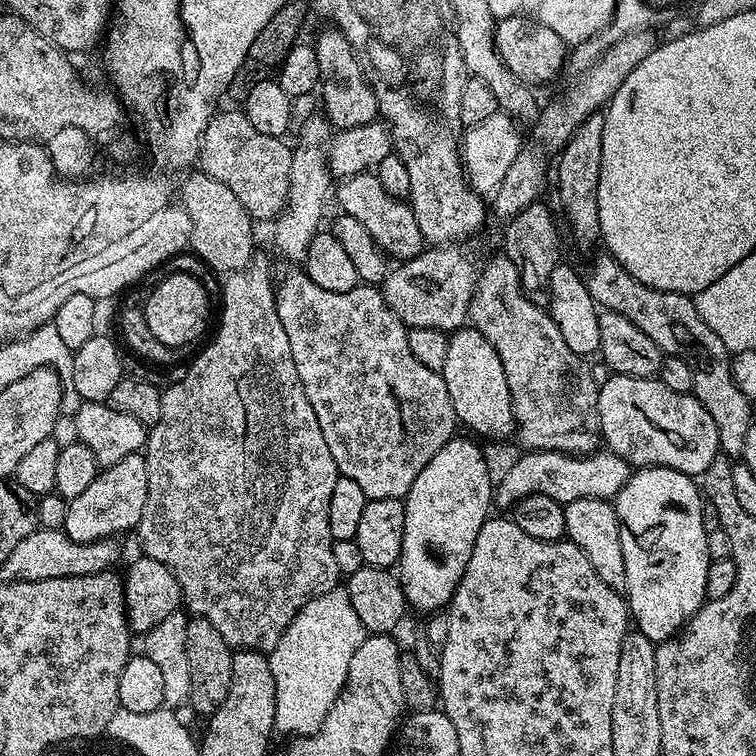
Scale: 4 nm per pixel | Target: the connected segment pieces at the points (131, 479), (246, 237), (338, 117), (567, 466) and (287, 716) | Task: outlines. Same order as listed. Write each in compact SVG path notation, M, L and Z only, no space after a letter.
M140 452L122 458L122 462L101 467L94 482L78 498L68 501L68 513L63 531L74 542L94 542L119 537L119 532L131 533L142 518L148 493L148 462Z
M205 172L194 174L180 188L179 203L190 214L192 229L188 239L191 251L196 251L216 272L231 274L242 270L252 260L252 227L254 221L229 188L222 186Z
M328 26L328 29L314 40L314 47L318 54L320 71L318 96L322 101L323 115L328 117L333 129L353 128L373 123L378 116L376 94L362 67L360 57L356 55L347 38L340 33L339 28Z
M607 450L589 452L586 456L572 456L569 452L525 451L504 473L499 473L494 484L494 504L498 509L511 509L523 496L546 494L559 504L578 502L578 498L598 498L615 501L626 486L630 466L618 454Z
M334 587L320 596L315 596L310 602L306 602L306 606L302 606L302 610L298 610L294 622L286 626L282 638L278 640L278 646L274 646L274 650L267 653L270 674L274 674L274 722L277 733L285 732L285 737L295 738L313 736L320 731L326 722L326 714L330 714L330 706L334 706L346 682L350 658L354 658L358 646L362 646L365 635L362 622L350 602L347 587Z

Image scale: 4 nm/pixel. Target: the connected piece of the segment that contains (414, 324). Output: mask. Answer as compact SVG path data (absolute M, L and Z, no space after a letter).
M428 246L412 260L397 263L384 279L386 302L405 328L429 328L453 333L469 323L470 302L476 293L478 264L460 246Z

